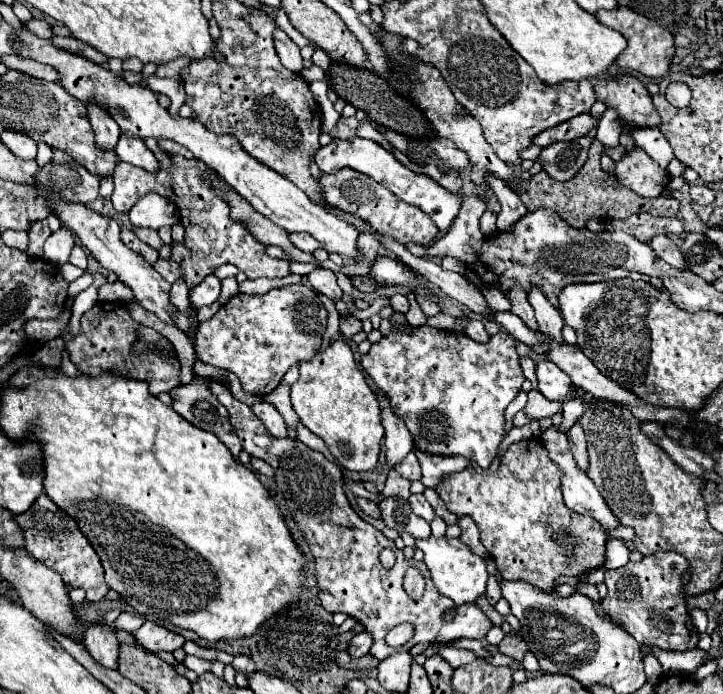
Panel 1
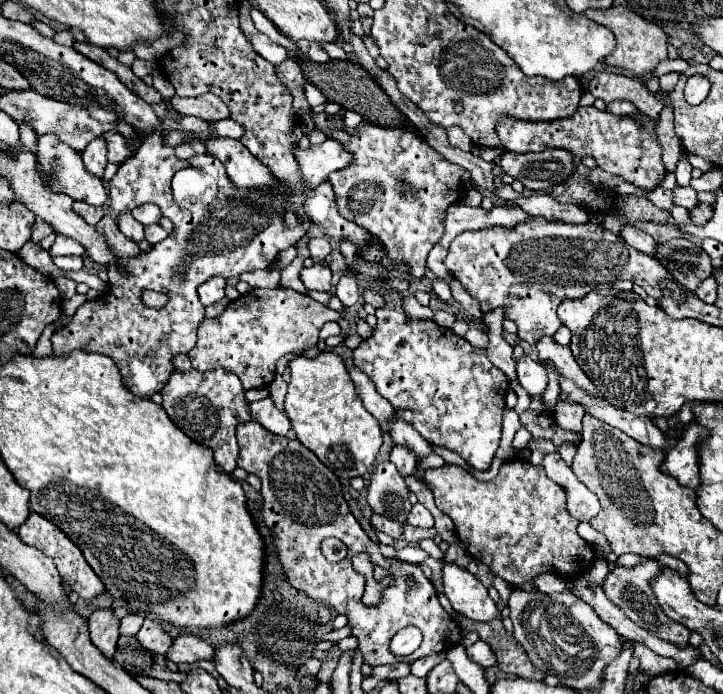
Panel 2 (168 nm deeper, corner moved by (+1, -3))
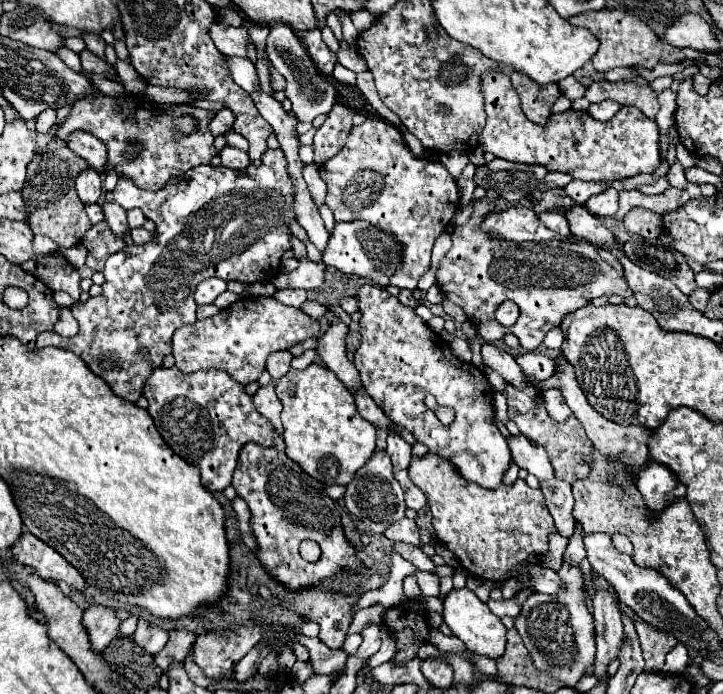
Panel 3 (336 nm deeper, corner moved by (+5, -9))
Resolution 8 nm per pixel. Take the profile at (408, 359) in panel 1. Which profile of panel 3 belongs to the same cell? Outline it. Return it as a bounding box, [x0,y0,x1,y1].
[353,285,511,489]

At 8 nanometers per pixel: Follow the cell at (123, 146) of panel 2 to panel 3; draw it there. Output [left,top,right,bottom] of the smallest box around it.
[65,131,107,173]

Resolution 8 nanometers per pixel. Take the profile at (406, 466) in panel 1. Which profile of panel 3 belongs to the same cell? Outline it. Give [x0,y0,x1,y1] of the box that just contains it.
[387,433,411,471]

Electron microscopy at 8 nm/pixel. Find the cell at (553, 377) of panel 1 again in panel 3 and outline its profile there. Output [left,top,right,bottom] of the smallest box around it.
[481,343,529,389]

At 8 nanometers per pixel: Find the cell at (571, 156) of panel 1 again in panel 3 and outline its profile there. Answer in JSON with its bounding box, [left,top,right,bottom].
[473,159,547,203]

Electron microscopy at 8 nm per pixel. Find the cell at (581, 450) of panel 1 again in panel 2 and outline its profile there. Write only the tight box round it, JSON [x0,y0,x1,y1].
[555,399,585,433]

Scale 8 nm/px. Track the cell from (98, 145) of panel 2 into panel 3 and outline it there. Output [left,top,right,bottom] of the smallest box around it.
[77,169,101,205]

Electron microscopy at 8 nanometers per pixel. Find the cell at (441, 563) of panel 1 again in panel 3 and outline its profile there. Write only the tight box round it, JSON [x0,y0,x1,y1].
[443,589,505,659]

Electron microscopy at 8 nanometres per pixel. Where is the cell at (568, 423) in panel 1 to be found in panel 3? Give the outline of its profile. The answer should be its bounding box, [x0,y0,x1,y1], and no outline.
[541,479,575,539]

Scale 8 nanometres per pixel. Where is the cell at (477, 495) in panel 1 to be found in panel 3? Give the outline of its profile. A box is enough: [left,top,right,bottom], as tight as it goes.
[407,453,555,581]

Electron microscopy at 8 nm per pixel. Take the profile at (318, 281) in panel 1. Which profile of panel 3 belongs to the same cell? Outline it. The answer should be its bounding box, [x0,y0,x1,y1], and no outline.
[271,257,325,289]

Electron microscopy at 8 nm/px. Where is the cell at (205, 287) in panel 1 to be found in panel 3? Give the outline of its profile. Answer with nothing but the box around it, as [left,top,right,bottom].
[195,279,227,305]

